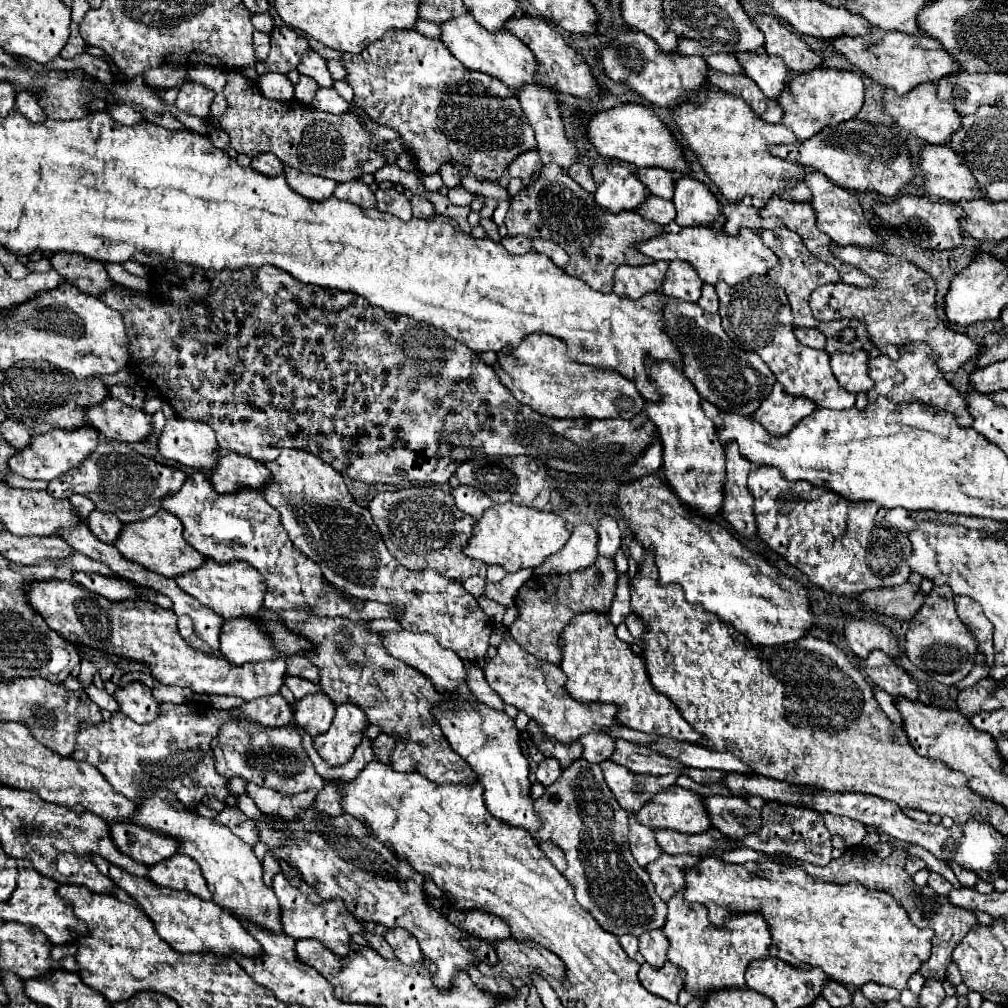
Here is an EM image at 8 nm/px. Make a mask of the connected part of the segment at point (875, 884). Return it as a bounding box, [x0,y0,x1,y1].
[804,844,976,996]

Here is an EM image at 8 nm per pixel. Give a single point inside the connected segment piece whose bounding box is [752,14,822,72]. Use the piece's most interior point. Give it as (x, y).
(780, 40)

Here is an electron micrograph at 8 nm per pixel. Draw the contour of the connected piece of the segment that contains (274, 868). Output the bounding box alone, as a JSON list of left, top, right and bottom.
[262,852,280,884]

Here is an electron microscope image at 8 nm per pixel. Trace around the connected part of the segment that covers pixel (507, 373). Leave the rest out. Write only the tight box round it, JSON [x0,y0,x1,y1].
[492,334,646,420]

